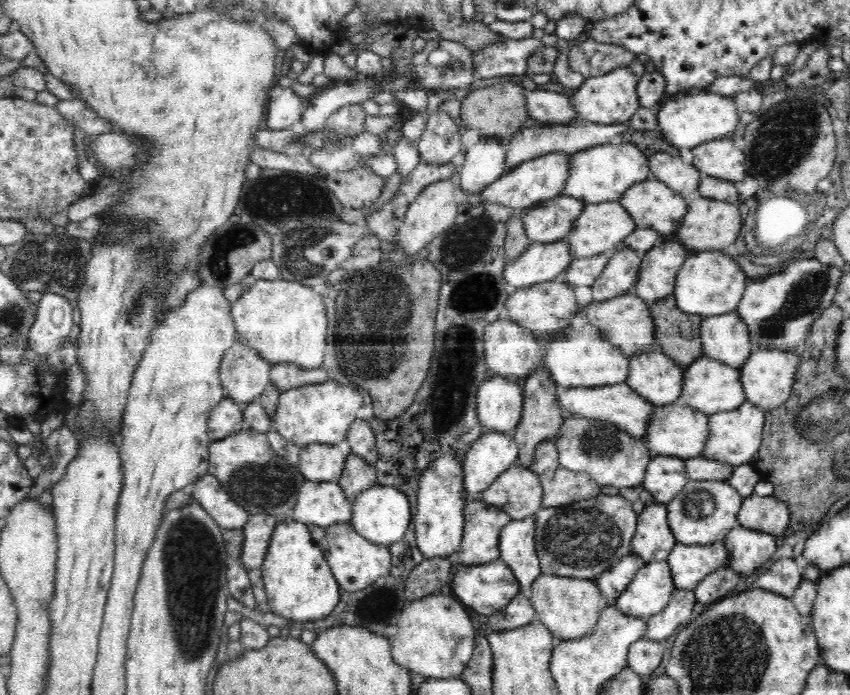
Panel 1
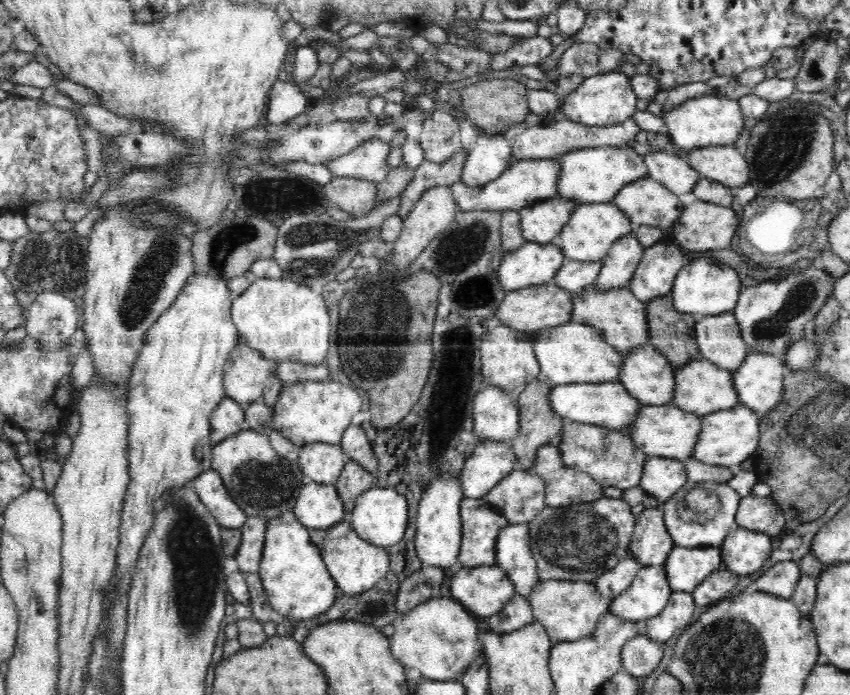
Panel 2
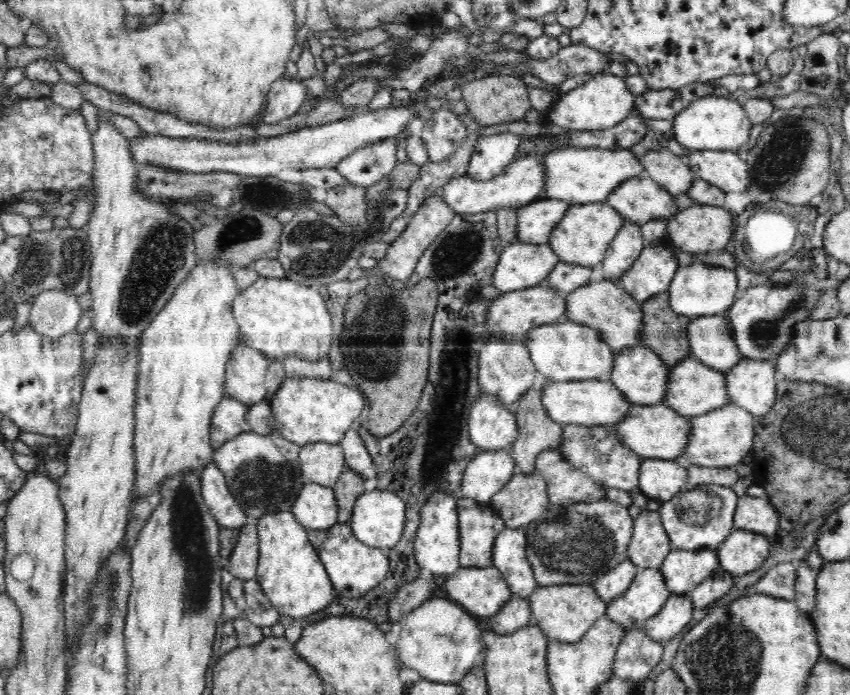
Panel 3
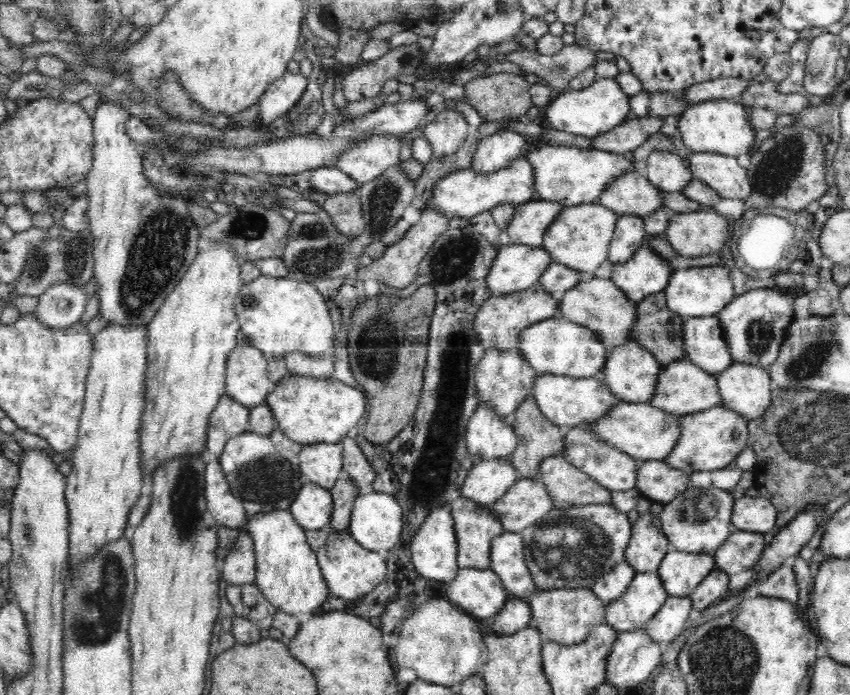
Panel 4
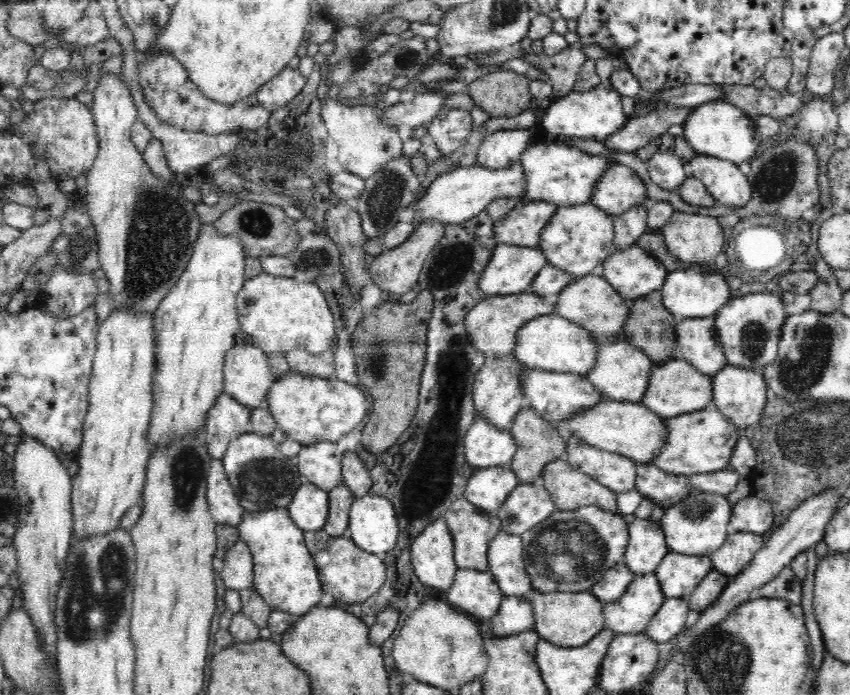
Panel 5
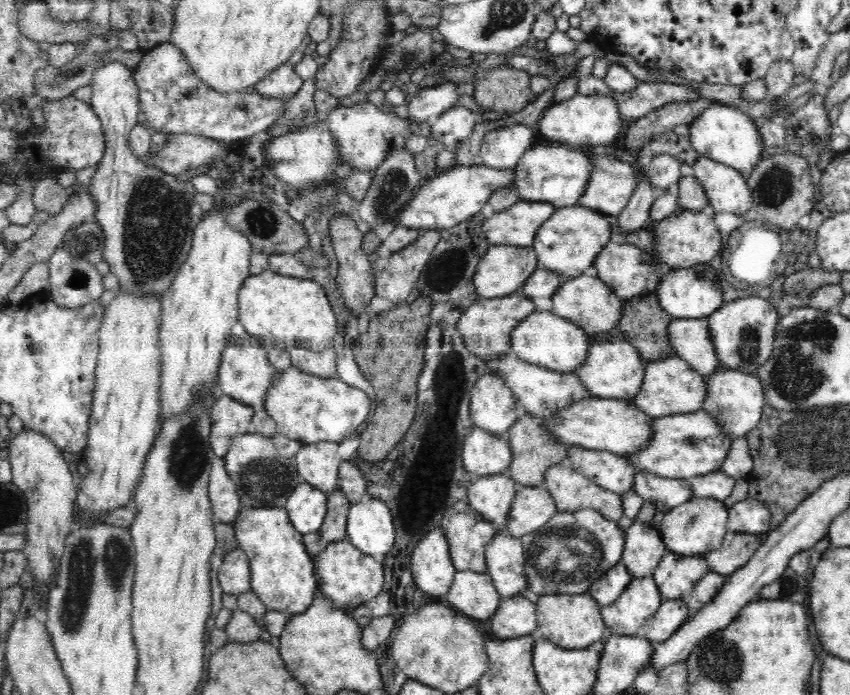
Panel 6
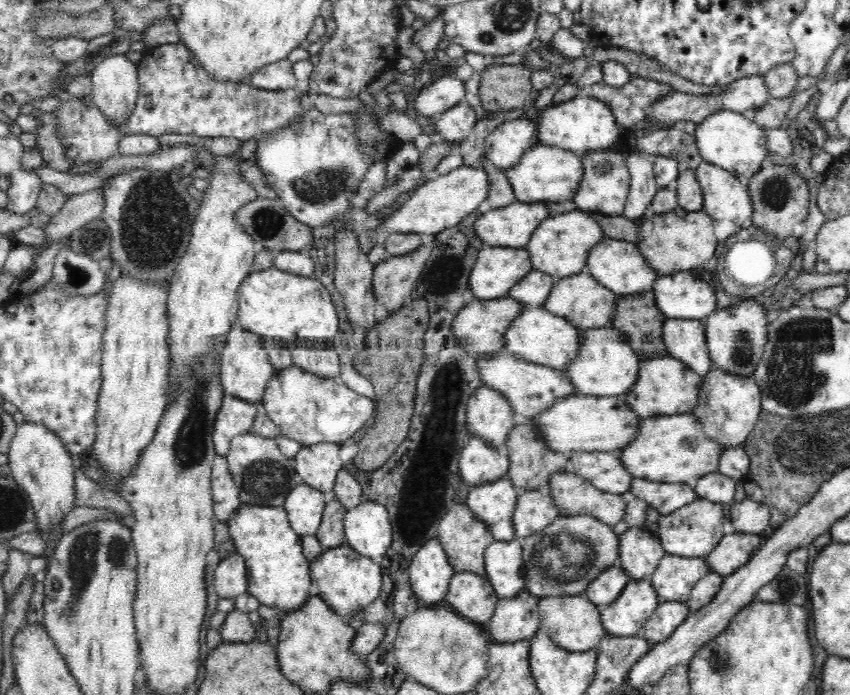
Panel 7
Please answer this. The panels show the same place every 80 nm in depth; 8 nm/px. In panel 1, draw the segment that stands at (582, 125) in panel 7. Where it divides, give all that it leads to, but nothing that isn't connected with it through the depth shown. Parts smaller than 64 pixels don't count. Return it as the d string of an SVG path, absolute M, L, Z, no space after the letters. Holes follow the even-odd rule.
M626 66L616 68L597 77L585 79L574 90L574 94L569 97L577 120L602 124L628 123L628 120L639 106L638 93L636 92L639 78Z

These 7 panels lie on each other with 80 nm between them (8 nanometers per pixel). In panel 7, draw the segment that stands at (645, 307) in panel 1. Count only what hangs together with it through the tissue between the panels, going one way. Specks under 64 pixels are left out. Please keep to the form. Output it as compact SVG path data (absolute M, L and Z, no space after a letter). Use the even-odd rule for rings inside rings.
M580 272L555 282L544 307L548 312L567 319L577 329L597 329L610 326L617 298L613 290L600 284L592 275Z

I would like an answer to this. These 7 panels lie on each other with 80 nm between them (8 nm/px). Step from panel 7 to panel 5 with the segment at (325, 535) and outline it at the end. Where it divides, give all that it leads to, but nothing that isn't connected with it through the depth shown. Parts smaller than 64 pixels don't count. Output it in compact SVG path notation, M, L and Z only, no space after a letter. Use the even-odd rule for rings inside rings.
M343 484L328 491L330 508L326 524L323 530L331 537L347 535L346 530L349 525L349 512L355 502L352 490Z

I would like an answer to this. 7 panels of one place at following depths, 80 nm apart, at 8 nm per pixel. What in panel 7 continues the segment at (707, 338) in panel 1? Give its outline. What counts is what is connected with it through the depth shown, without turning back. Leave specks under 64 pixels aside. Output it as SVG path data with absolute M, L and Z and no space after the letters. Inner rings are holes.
M666 319L663 324L663 343L667 356L685 363L702 376L714 365L708 352L705 324L700 319Z

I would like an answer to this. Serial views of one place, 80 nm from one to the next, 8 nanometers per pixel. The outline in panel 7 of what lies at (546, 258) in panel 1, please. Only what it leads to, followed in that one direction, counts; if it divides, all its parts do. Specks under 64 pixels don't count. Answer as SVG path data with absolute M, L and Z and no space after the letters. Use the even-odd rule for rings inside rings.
M484 245L473 264L468 286L476 299L492 300L506 296L532 270L525 247Z

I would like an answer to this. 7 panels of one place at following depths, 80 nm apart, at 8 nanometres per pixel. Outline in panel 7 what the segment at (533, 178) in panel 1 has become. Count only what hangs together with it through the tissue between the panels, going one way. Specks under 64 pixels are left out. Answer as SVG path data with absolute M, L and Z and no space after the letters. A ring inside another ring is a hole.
M479 165L456 168L439 175L436 179L425 179L413 190L408 200L399 205L390 215L380 219L379 226L388 234L436 234L458 224L462 218L477 211L479 204L487 197L489 180Z

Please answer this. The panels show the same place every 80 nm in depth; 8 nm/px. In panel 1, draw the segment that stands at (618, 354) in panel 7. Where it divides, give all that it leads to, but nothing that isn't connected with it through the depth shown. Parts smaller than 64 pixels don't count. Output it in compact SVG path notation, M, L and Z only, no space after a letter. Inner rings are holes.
M654 347L645 353L637 353L630 357L630 376L625 384L644 398L644 401L648 401L654 406L676 403L684 390L685 367L674 363L668 355Z

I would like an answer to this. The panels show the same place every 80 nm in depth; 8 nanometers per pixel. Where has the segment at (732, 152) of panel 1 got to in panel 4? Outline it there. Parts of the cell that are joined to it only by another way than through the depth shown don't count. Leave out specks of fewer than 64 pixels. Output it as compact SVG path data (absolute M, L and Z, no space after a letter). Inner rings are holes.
M692 153L688 158L694 179L705 182L721 198L740 198L745 201L751 193L747 170L733 156L718 153Z

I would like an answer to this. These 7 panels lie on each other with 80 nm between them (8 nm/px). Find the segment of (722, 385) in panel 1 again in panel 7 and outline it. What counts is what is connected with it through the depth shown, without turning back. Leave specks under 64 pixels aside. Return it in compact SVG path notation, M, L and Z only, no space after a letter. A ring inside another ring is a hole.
M669 356L652 358L640 363L636 386L623 398L626 405L642 419L691 412L698 406L698 396L703 376L691 370L685 363Z

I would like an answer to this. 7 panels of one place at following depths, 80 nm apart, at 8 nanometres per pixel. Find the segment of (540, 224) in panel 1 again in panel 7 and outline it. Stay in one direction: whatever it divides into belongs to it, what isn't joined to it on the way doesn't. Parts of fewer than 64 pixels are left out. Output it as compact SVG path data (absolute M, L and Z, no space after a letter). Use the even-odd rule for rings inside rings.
M515 200L512 204L481 213L473 229L484 245L524 247L536 227L550 216L545 203Z

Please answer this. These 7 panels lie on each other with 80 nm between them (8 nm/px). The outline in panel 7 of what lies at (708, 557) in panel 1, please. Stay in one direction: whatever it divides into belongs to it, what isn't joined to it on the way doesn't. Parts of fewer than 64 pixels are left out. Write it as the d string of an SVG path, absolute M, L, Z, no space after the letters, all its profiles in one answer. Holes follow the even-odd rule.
M666 554L651 574L650 581L656 589L659 604L681 601L703 576L712 572L705 557L681 557Z

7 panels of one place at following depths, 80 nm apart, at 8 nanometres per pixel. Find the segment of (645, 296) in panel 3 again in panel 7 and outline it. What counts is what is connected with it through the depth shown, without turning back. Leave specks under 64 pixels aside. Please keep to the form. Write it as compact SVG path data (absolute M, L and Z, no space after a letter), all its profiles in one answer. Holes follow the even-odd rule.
M604 236L588 253L587 265L584 272L592 275L600 284L613 290L618 296L631 295L650 291L659 277L655 270L648 266L645 258L640 254L639 247L631 242L614 240Z

